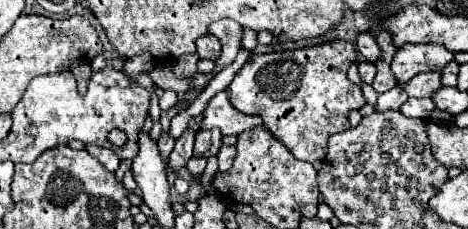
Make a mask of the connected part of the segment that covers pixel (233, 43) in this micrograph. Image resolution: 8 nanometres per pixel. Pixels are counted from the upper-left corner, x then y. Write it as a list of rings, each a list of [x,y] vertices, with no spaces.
[[[221,19],[209,25],[209,33],[213,33],[215,37],[219,37],[221,41],[221,57],[217,57],[217,69],[221,71],[223,67],[231,65],[233,59],[237,57],[239,49],[241,49],[241,39],[243,39],[243,27],[233,21],[233,19]]]

